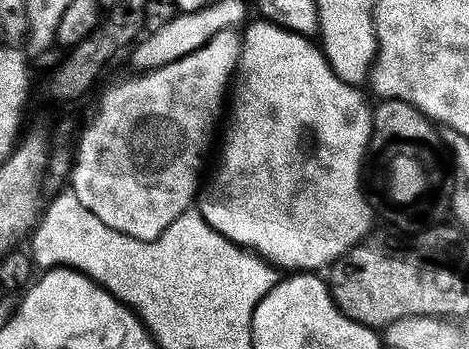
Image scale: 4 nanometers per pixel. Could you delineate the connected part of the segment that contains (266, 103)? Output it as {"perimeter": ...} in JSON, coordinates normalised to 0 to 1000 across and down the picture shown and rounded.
{"perimeter":[[[527,60],[512,97],[507,195],[503,232],[495,246],[499,307],[493,315],[488,307],[486,315],[490,364],[482,372],[482,410],[475,413],[473,444],[465,453],[465,490],[450,510],[446,501],[443,519],[429,536],[418,570],[418,599],[431,610],[443,645],[461,653],[461,665],[469,665],[469,676],[495,688],[525,716],[539,716],[550,736],[567,742],[578,762],[599,768],[610,779],[678,779],[684,777],[684,762],[701,765],[727,728],[738,728],[791,668],[793,593],[776,553],[776,467],[785,450],[789,415],[793,315],[787,301],[780,307],[770,269],[774,261],[765,249],[744,246],[733,229],[725,229],[725,218],[708,206],[708,195],[695,178],[695,158],[672,123],[670,132],[661,123],[667,117],[646,97],[608,86],[586,63],[548,60]]]}

